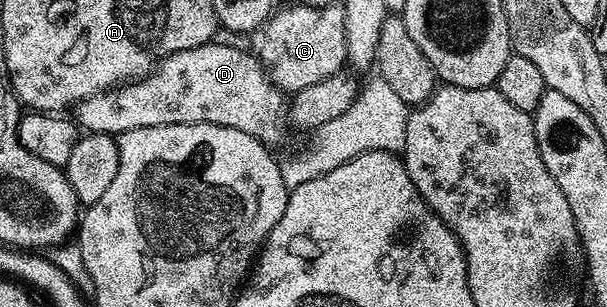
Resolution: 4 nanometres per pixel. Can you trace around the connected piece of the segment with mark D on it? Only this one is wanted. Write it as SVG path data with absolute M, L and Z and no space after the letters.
M212 41L173 53L168 59L161 60L155 70L144 79L134 83L125 83L122 87L113 87L88 99L82 99L73 108L73 119L84 132L96 131L102 135L118 137L129 129L142 127L160 127L161 125L225 125L229 129L241 129L257 141L272 149L287 135L289 128L289 99L281 88L267 75L263 60L258 54L242 51L239 47L230 47L227 43Z

